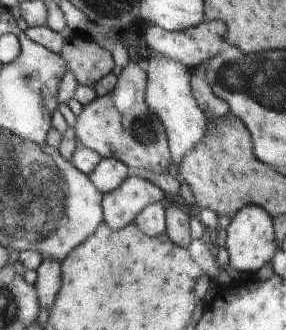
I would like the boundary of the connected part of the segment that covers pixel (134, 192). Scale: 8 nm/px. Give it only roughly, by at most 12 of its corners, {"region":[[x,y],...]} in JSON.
{"region":[[134,175],[100,195],[112,230],[134,223],[146,205],[167,200],[161,188]]}

